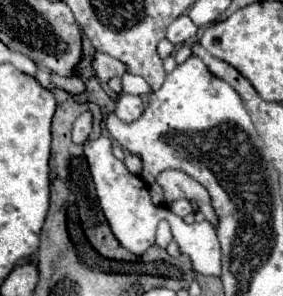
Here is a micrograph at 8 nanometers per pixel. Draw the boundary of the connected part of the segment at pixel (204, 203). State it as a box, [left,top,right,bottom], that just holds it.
[156,169,216,225]

